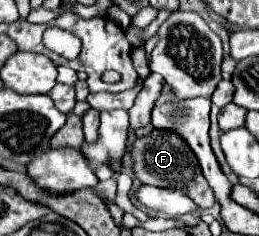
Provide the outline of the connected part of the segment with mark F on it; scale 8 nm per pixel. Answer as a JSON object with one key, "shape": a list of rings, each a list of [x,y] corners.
{"shape":[[[154,128],[150,134],[136,138],[134,146],[132,146],[132,172],[144,184],[184,190],[200,208],[210,208],[218,202],[214,196],[214,190],[204,180],[196,154],[190,150],[186,140],[182,136],[178,136],[174,130]]]}

